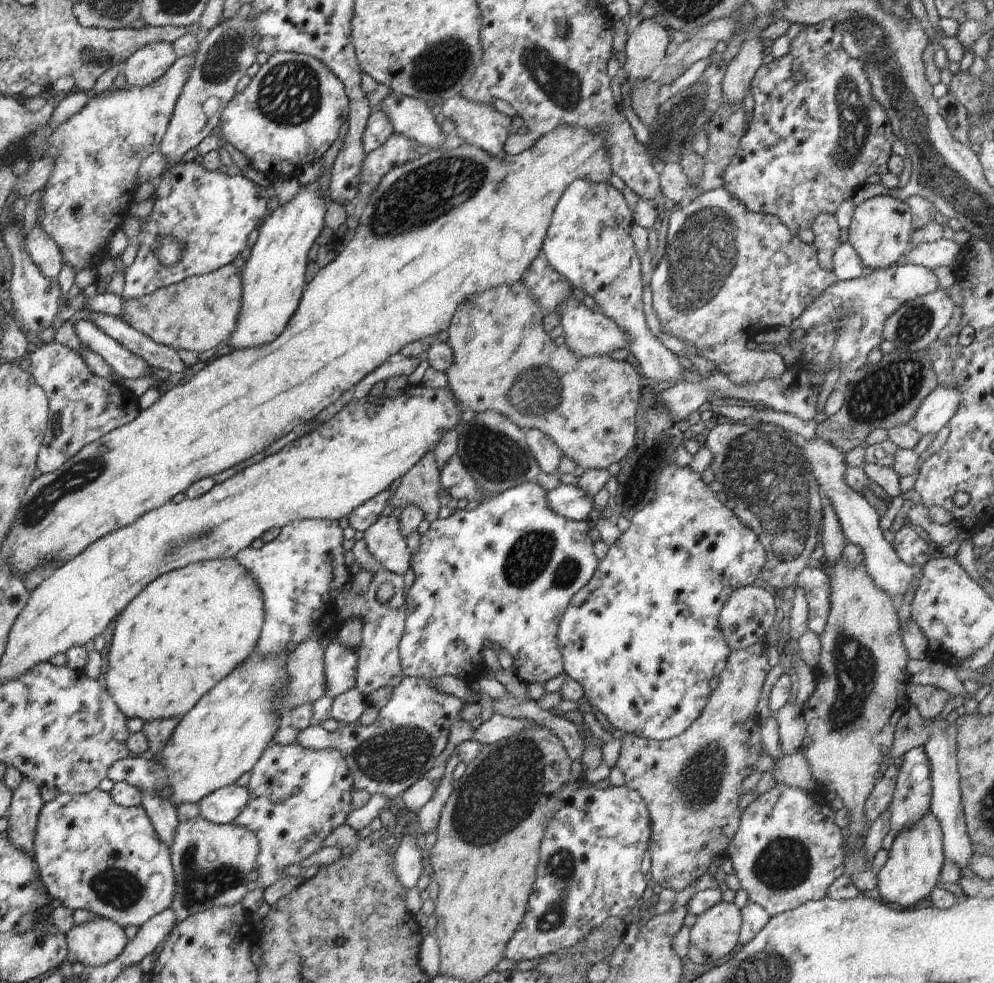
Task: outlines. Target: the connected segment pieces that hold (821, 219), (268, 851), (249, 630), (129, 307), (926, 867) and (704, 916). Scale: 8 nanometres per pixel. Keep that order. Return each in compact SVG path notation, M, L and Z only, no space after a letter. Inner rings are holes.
M820 213L811 224L814 233L813 247L816 249L819 265L832 270L832 257L840 246L840 227L835 215Z
M270 744L264 749L251 770L250 782L246 786L250 798L240 816L231 822L251 830L258 839L260 852L256 858L258 886L263 890L278 882L290 864L298 864L324 847L328 834L344 825L352 808L353 778L341 752L334 749L310 750L298 744Z
M236 558L195 562L167 572L141 590L118 616L108 654L107 691L128 719L148 722L181 718L205 692L246 662L255 651L263 624L262 592Z
M234 264L208 274L191 276L168 288L159 288L155 293L136 298L123 299L123 316L126 322L151 338L154 342L173 348L175 351L206 352L218 348L230 340L238 324L240 298L242 298L242 271Z
M928 812L914 826L900 830L896 834L888 859L876 875L876 889L881 898L889 904L899 904L900 908L912 908L918 900L926 898L940 882L940 870L944 864L943 836L940 822L932 812Z
M720 901L698 915L696 923L690 929L690 944L688 945L688 958L696 964L712 964L724 956L728 956L734 946L739 942L739 932L742 926L741 909L734 903Z

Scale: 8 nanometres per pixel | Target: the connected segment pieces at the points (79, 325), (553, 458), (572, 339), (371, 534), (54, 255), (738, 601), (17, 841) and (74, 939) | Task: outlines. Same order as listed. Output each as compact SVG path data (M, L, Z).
M86 318L77 320L74 324L74 332L82 345L88 346L92 352L96 352L108 362L108 366L117 374L117 377L134 380L142 376L155 377L145 360L132 354L116 340L104 334L91 320Z
M522 428L522 432L524 432L526 444L528 444L528 448L537 460L542 472L546 472L546 474L558 473L560 460L564 455L558 445L540 430Z
M574 296L566 298L564 304L564 314L561 316L561 326L563 328L566 346L580 358L591 356L604 356L612 354L615 350L628 350L630 340L628 334L618 328L618 324L610 320L608 316L599 314L588 309L582 301L576 300Z
M380 517L368 530L365 530L364 540L370 554L391 573L403 576L411 567L410 550L402 532L399 519Z
M35 226L25 236L24 250L48 280L58 280L63 265L62 254L56 242L40 226Z
M752 585L738 588L730 594L720 612L720 626L722 626L722 636L731 651L742 650L762 641L764 635L774 627L776 608L781 603L779 597L773 596L762 587Z
M22 777L20 786L14 790L11 796L11 805L8 817L8 835L10 844L26 852L34 859L34 837L37 820L43 806L38 786L30 778Z
M102 917L80 926L74 925L65 937L68 962L80 962L90 967L116 960L129 942L125 930L119 924Z

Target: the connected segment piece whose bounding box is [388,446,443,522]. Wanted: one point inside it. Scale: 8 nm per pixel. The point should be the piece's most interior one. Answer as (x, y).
(421, 487)

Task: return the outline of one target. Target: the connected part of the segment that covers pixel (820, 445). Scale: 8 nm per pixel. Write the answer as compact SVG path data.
M814 438L814 440L797 439L797 443L804 454L804 458L808 460L813 469L814 478L818 482L820 491L824 499L828 499L838 521L841 524L842 533L848 539L848 542L856 544L862 548L864 552L864 568L870 574L870 578L874 580L874 584L878 588L882 588L895 605L902 603L902 598L908 588L912 586L912 582L916 580L916 576L920 574L921 566L908 566L904 564L892 545L884 539L882 529L880 529L880 517L876 509L872 507L863 494L852 490L846 482L844 482L844 472L846 472L847 463L845 462L846 454L840 452L838 448L824 439Z

